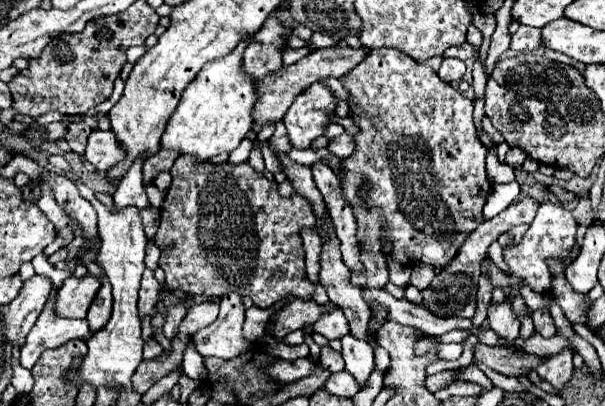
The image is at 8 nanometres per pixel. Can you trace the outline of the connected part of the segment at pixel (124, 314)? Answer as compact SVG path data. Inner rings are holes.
M96 201L94 209L98 211L98 231L102 239L98 263L110 279L112 293L114 293L114 307L112 307L110 321L86 341L88 353L82 357L80 367L70 367L66 371L64 383L76 387L88 383L94 389L104 385L130 389L130 377L142 361L142 347L144 347L144 341L140 337L140 317L138 317L136 303L138 303L140 277L144 273L144 249L148 239L144 235L136 207L128 207L114 215L108 213L108 209L104 205L98 205Z

